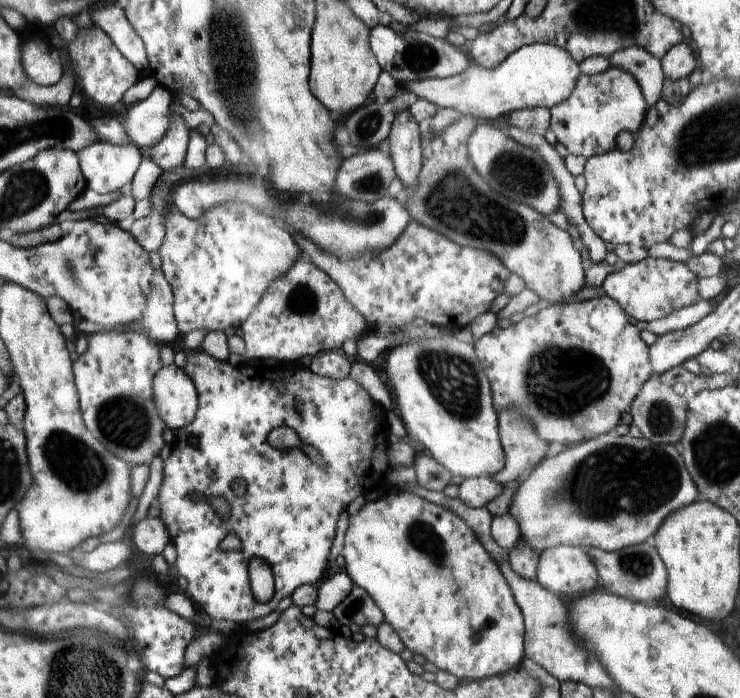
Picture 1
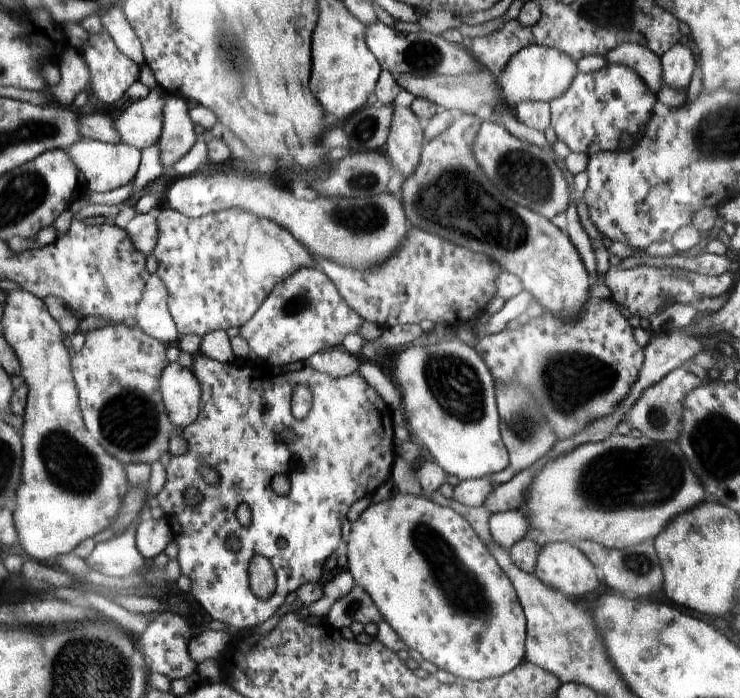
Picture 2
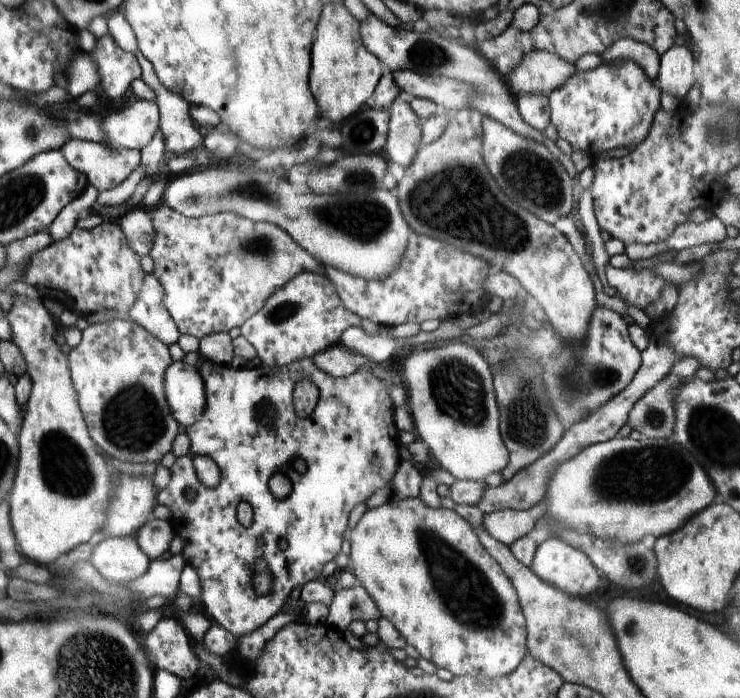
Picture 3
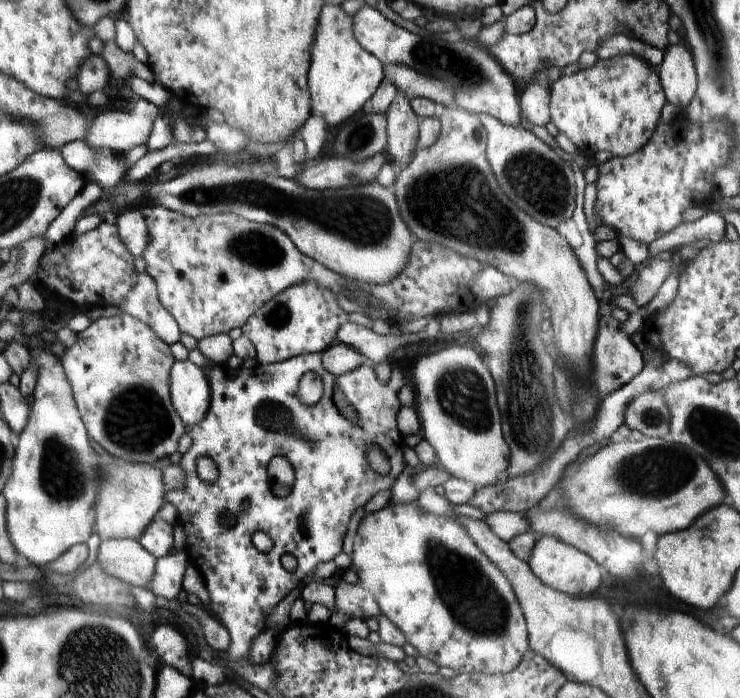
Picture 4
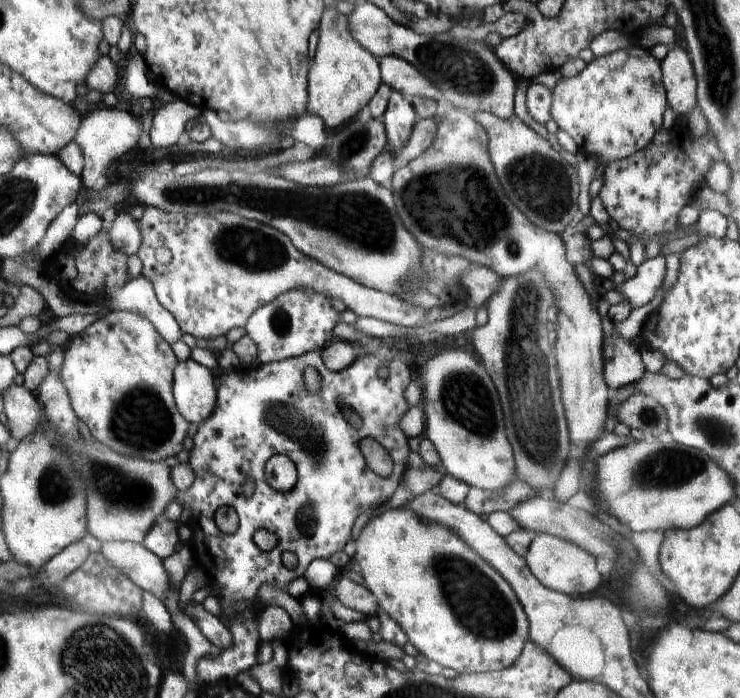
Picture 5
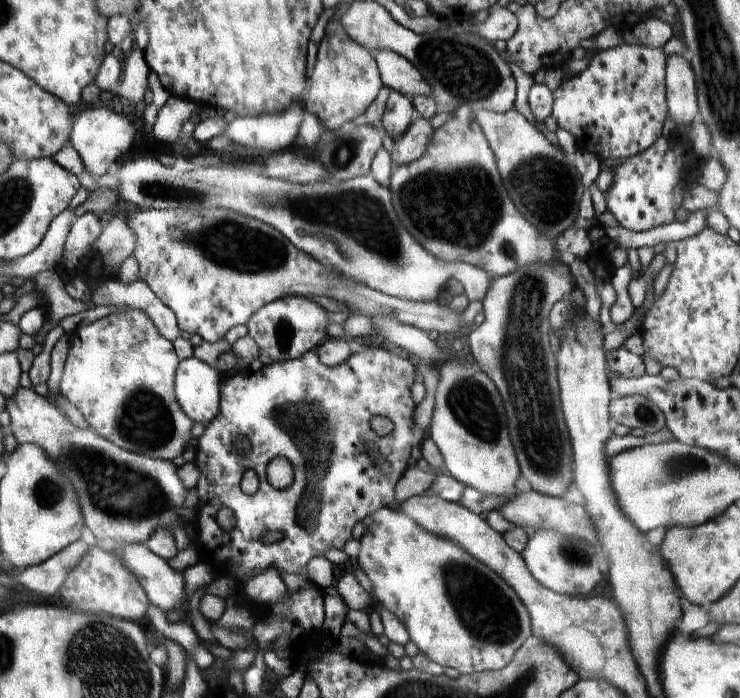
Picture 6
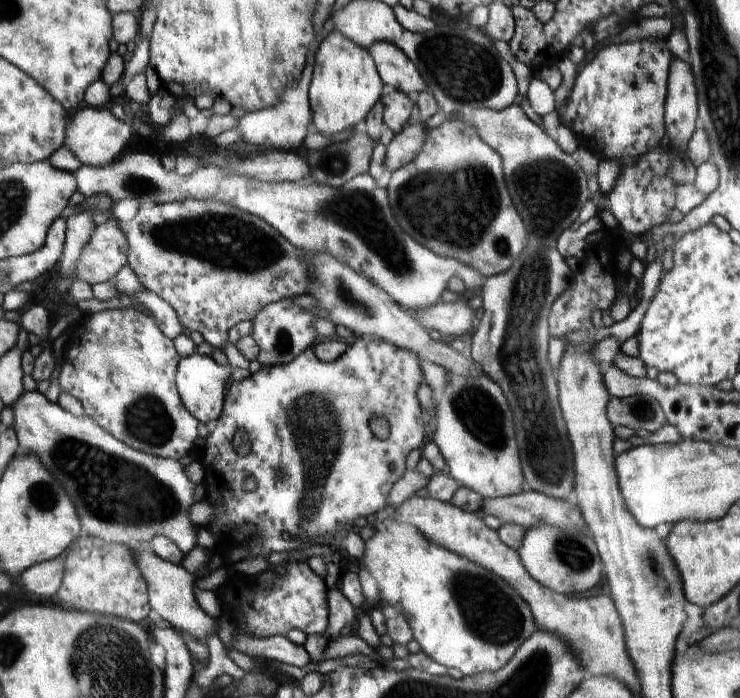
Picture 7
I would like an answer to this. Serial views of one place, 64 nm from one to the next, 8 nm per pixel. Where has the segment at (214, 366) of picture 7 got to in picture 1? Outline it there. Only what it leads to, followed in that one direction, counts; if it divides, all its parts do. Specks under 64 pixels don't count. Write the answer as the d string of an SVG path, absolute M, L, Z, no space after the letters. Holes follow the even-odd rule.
M172 363L162 368L154 380L158 414L174 432L192 423L198 411L197 385L187 374Z

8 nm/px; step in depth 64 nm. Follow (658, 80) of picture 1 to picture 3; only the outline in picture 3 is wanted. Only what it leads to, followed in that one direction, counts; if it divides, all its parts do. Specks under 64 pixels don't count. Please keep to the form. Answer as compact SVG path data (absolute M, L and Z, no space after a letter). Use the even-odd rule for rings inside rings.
M620 37L616 42L602 54L602 60L606 63L632 60L646 72L646 76L652 82L656 82L661 54L658 54L654 48L650 48L648 44L636 42L631 38Z

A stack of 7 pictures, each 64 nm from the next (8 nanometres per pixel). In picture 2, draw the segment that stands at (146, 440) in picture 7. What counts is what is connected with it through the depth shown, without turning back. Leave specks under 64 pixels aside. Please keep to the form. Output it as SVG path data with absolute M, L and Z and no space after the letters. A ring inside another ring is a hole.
M122 323L118 326L107 325L85 333L85 345L72 356L73 370L81 393L81 407L85 421L98 444L110 456L122 464L146 463L160 460L168 452L168 440L174 425L166 412L165 401L161 397L161 375L167 367L166 346L162 341L150 338L138 326L132 328Z

